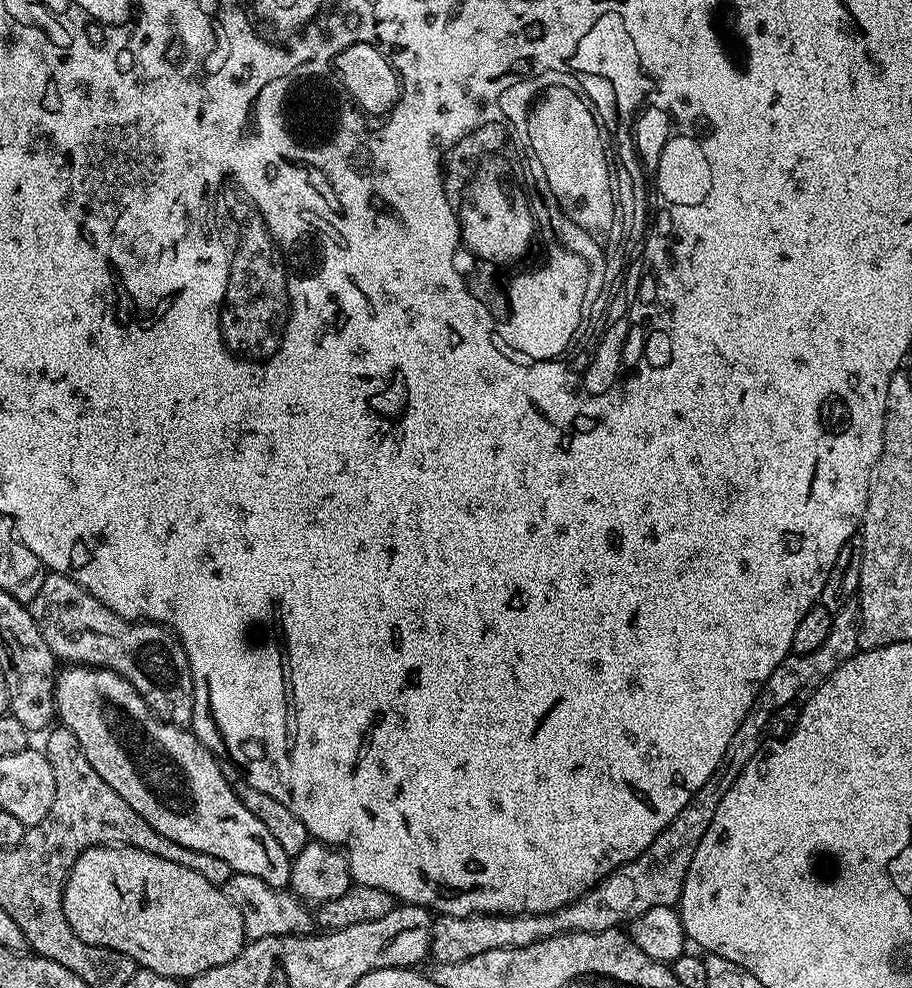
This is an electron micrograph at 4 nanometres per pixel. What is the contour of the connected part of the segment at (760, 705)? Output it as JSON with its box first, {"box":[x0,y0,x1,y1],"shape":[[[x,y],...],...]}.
{"box":[431,602,860,964],"shape":[[[851,602],[842,606],[833,615],[830,634],[826,634],[826,642],[822,642],[822,646],[818,646],[818,650],[801,656],[790,654],[776,667],[774,674],[770,674],[770,678],[761,688],[760,699],[757,700],[754,711],[745,718],[742,726],[738,726],[738,730],[734,730],[734,738],[730,738],[730,746],[726,746],[726,754],[722,758],[718,770],[714,770],[714,774],[710,774],[706,786],[702,786],[702,790],[698,790],[690,798],[690,802],[686,802],[686,806],[682,806],[682,810],[678,810],[678,814],[673,820],[660,831],[658,838],[654,838],[654,842],[650,842],[650,846],[636,860],[616,869],[605,880],[598,881],[581,900],[575,900],[574,903],[553,912],[537,916],[525,912],[510,916],[499,914],[491,916],[440,916],[432,926],[431,959],[437,964],[457,964],[458,962],[466,962],[466,958],[474,958],[477,954],[486,954],[486,950],[525,948],[534,942],[557,936],[563,932],[605,932],[611,928],[627,925],[637,916],[646,914],[646,910],[654,910],[654,906],[671,908],[679,905],[680,895],[686,882],[686,870],[690,870],[690,862],[694,862],[694,850],[698,850],[698,842],[702,842],[702,834],[706,834],[706,826],[710,826],[710,818],[714,818],[714,810],[718,810],[718,802],[722,802],[726,790],[730,790],[730,786],[734,786],[734,782],[738,778],[738,774],[742,774],[746,762],[750,762],[750,758],[759,750],[765,739],[764,727],[779,712],[788,712],[791,708],[796,710],[805,704],[818,690],[818,686],[822,686],[822,682],[826,682],[826,678],[830,678],[830,674],[834,674],[834,670],[838,670],[838,666],[842,666],[842,662],[846,662],[858,651],[859,633],[860,605]]]}

